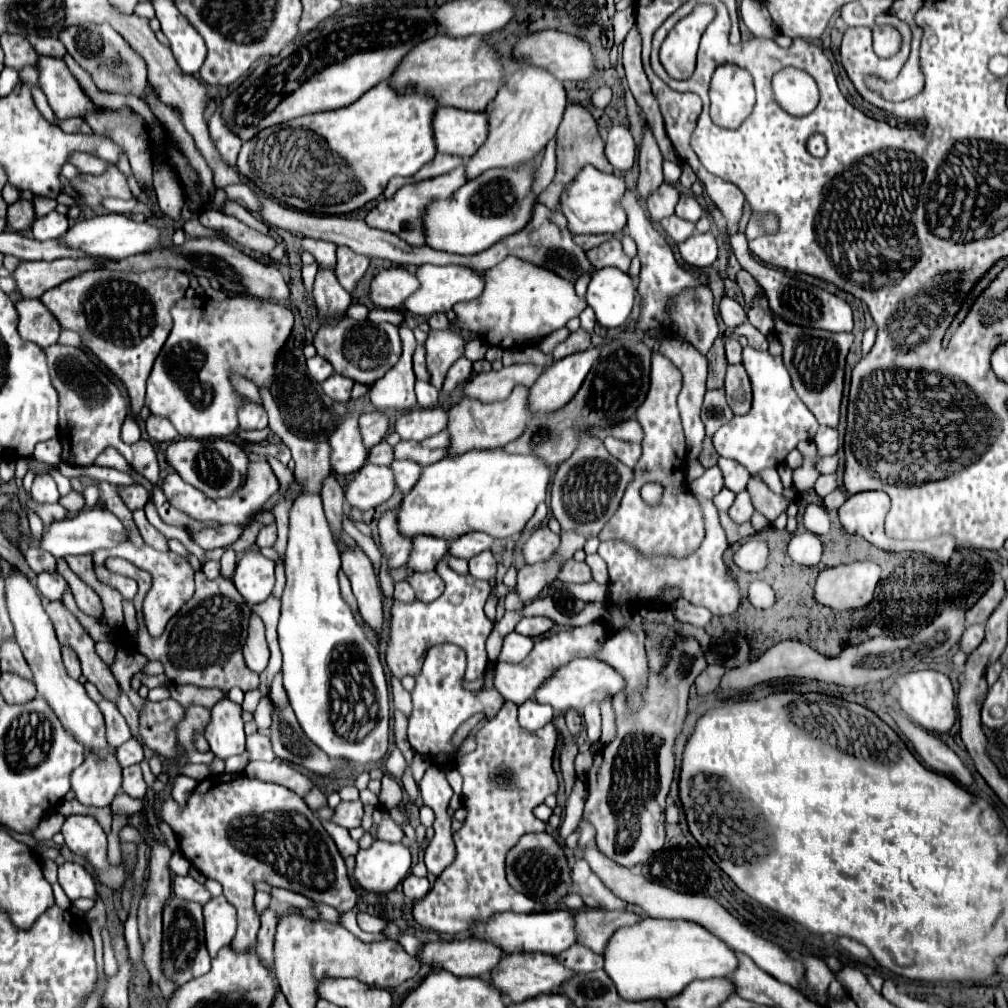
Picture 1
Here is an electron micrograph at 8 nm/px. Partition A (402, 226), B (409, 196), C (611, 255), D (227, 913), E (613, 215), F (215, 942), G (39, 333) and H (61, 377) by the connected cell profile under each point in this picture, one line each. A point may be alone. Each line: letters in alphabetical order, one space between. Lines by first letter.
A B
C
D F
E
G
H

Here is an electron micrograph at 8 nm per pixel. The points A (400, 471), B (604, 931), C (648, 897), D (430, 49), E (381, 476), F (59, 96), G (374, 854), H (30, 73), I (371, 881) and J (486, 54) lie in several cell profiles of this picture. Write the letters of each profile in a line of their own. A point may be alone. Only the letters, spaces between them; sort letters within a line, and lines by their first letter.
A
B
C
D J
E
F
G I
H

